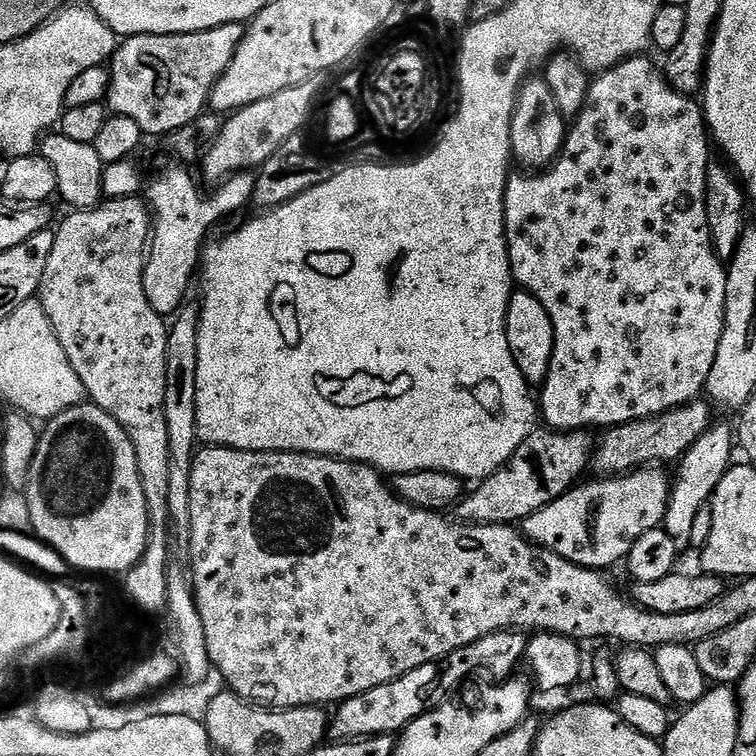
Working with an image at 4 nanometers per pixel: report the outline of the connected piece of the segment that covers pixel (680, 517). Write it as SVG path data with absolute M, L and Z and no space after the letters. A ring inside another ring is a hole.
M716 422L706 434L702 434L702 438L698 438L698 442L694 442L694 446L690 446L686 455L680 457L678 461L680 469L676 472L676 480L674 476L670 484L668 509L662 525L664 532L670 534L670 538L674 538L676 549L684 550L689 547L694 517L698 514L698 510L709 507L712 492L718 486L718 482L722 482L722 478L728 473L733 463L732 448L734 452L733 425Z

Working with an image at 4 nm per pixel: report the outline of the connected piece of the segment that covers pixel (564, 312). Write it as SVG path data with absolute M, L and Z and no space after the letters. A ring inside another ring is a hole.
M648 54L631 56L628 60L623 60L621 64L616 64L612 68L599 73L589 83L588 97L584 103L584 109L574 117L568 129L568 137L564 140L564 148L560 151L560 156L543 170L533 171L531 174L520 174L524 176L509 175L506 194L504 195L504 237L508 243L508 257L512 267L513 281L523 291L534 294L542 306L546 306L546 314L550 314L550 322L554 322L554 354L550 358L550 374L544 379L543 384L538 388L538 412L542 417L543 423L547 427L558 432L579 432L581 430L607 430L613 428L616 424L625 424L631 420L641 420L662 414L666 410L674 410L686 402L697 399L707 389L710 370L714 366L714 358L718 354L718 342L722 342L724 333L724 315L726 314L726 282L728 273L726 271L725 261L714 250L712 239L710 238L710 226L706 222L706 174L708 173L708 162L710 159L710 137L708 126L704 122L704 109L699 103L696 104L691 95L674 90L670 82L664 77L664 69L659 63L656 64L648 57Z

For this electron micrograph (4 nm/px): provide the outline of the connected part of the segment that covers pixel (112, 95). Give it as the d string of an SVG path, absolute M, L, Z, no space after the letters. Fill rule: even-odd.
M223 24L221 28L211 28L210 30L202 30L201 32L187 32L186 34L174 34L173 36L129 36L117 47L116 53L112 55L110 61L110 86L108 87L108 95L106 97L106 107L109 113L131 118L133 122L138 122L138 126L149 137L161 136L167 138L176 132L179 128L185 128L188 124L193 124L195 120L205 115L206 109L210 104L212 88L218 82L218 78L226 70L226 66L230 66L230 58L234 58L234 54L238 50L238 46L242 42L246 28L244 24Z

